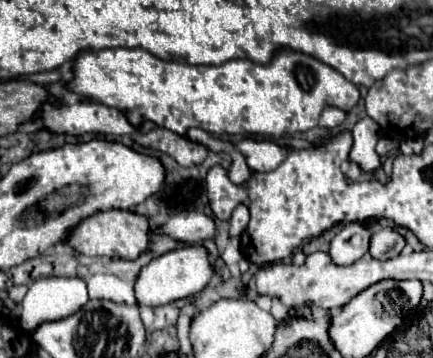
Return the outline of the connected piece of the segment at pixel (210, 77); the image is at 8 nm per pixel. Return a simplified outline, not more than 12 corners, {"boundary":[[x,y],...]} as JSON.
{"boundary":[[80,51],[66,89],[178,135],[308,131],[360,95],[330,65]]}

